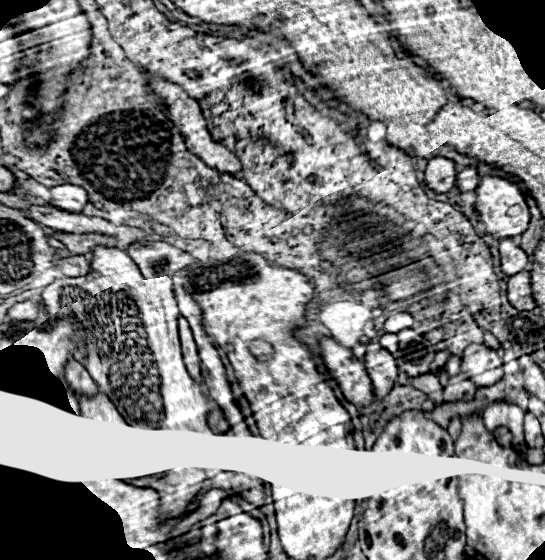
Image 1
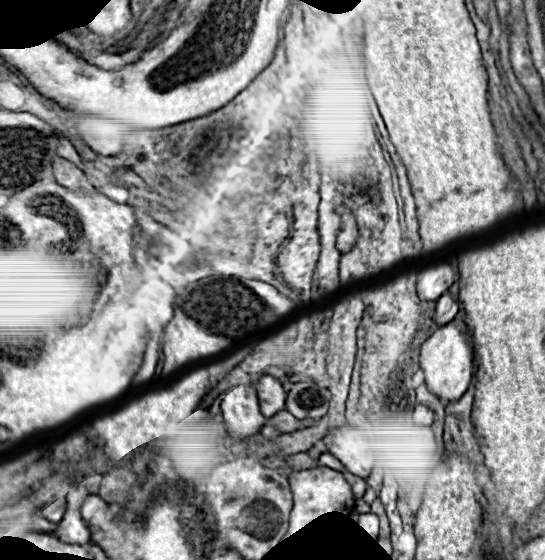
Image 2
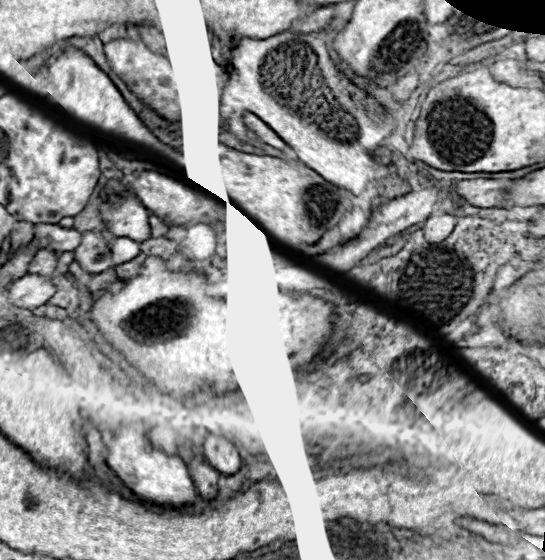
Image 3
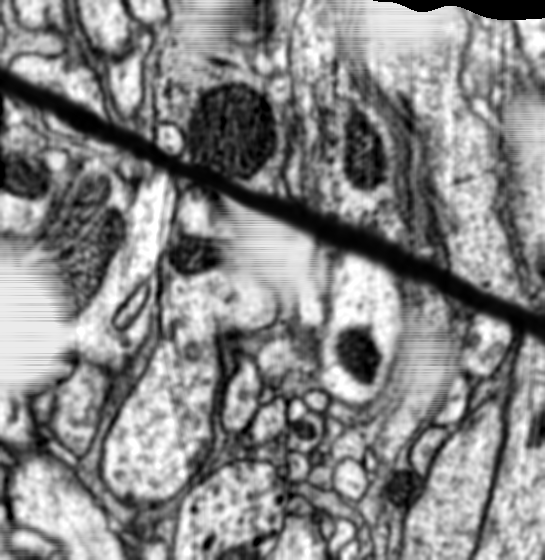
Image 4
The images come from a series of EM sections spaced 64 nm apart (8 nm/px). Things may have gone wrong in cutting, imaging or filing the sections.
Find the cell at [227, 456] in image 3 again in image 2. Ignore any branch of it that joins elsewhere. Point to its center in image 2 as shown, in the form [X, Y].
[433, 281]

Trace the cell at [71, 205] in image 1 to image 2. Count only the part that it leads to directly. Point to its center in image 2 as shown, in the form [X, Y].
[106, 139]

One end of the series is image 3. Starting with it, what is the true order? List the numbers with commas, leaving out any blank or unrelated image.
3, 4, 1, 2

